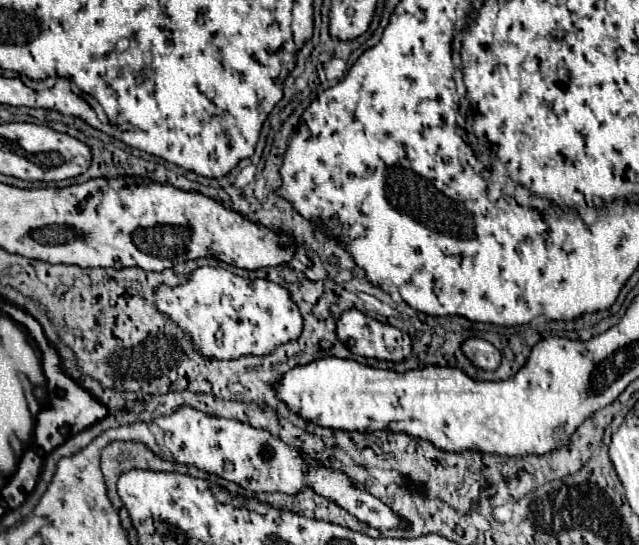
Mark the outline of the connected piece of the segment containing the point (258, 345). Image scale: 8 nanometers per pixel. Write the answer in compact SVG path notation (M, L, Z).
M209 266L197 268L187 284L181 284L177 288L159 286L155 298L157 298L157 308L163 314L167 314L173 322L177 322L185 332L189 332L197 352L207 358L233 360L249 354L265 356L267 352L273 352L279 344L297 340L303 328L301 314L295 308L295 304L289 300L289 292L283 286L267 280L245 280L225 268L209 268Z

